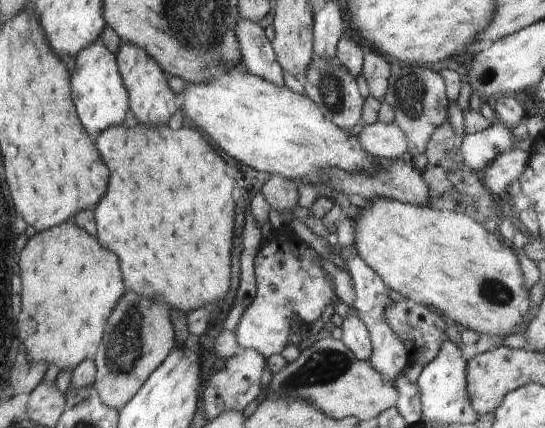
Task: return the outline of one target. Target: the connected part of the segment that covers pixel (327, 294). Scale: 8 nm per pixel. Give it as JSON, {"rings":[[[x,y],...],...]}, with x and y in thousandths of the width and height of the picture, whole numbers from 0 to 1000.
{"rings":[[[523,533],[517,540],[503,542],[499,549],[499,558],[495,563],[488,563],[479,572],[479,579],[473,584],[473,591],[468,600],[468,650],[472,657],[472,687],[470,694],[464,699],[464,706],[448,724],[444,741],[439,745],[439,757],[435,759],[435,769],[431,769],[429,778],[435,792],[435,799],[442,806],[444,815],[448,813],[462,813],[470,820],[475,820],[479,832],[484,832],[486,839],[492,839],[497,829],[516,827],[521,820],[521,813],[532,804],[530,783],[534,776],[534,764],[541,759],[541,752],[547,755],[576,755],[576,750],[583,750],[583,745],[598,741],[604,729],[609,729],[613,722],[618,703],[620,692],[615,682],[615,675],[606,668],[606,659],[598,652],[598,636],[591,626],[591,603],[587,600],[585,591],[567,570],[558,565],[547,549],[541,544],[539,537]]]}

